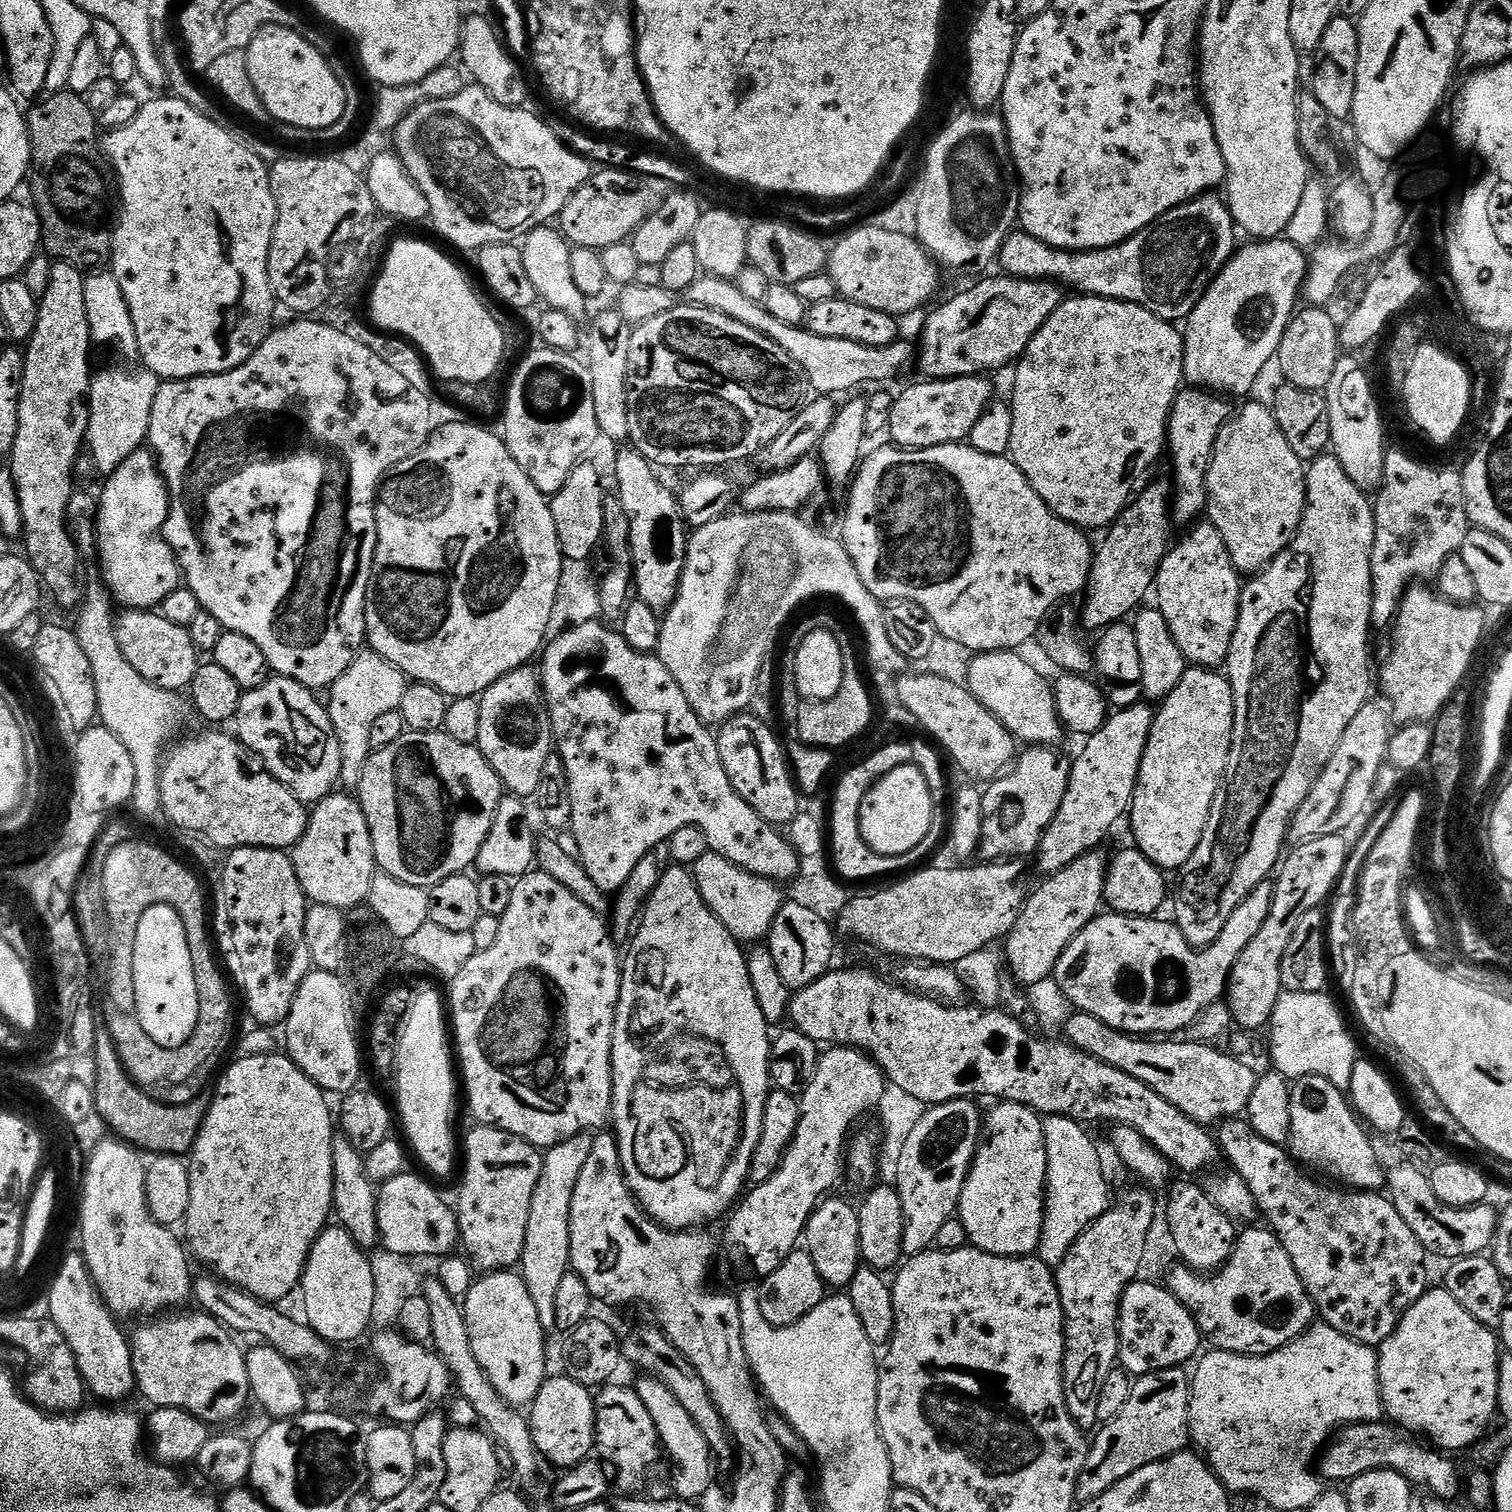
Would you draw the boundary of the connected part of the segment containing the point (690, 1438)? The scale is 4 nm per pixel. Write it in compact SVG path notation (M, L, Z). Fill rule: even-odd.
M655 1378L647 1379L635 1382L634 1389L654 1420L663 1451L667 1455L669 1452L672 1464L677 1461L681 1464L680 1474L670 1476L670 1484L676 1487L675 1495L680 1498L687 1497L691 1488L700 1492L703 1490L704 1484L708 1484L712 1480L712 1460L714 1461L712 1447L706 1442L702 1430L698 1430L694 1418L690 1418L690 1414L686 1414L682 1402L678 1402L678 1398L674 1398L672 1391Z

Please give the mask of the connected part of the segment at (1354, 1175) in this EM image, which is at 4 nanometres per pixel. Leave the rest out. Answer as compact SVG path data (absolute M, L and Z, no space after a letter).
M1320 1086L1322 1088L1304 1088L1298 1092L1298 1102L1292 1106L1292 1134L1290 1137L1290 1152L1301 1165L1313 1164L1332 1176L1337 1176L1341 1185L1352 1190L1380 1190L1386 1184L1385 1169L1380 1169L1376 1161L1376 1148L1368 1141L1364 1133L1365 1125L1358 1119L1349 1097L1331 1086Z

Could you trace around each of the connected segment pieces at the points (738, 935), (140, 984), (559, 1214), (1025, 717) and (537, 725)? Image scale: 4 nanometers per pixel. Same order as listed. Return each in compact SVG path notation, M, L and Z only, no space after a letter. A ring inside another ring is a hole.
M711 850L698 858L694 865L694 875L705 906L719 918L722 926L726 926L736 941L760 942L767 937L782 903L780 892L776 889L779 887L773 881L750 874Z
M168 904L147 908L136 923L130 951L132 998L136 1002L134 1015L145 1034L158 1047L181 1048L196 1034L196 1023L199 1021L198 992L182 918Z
M581 1134L562 1144L555 1144L543 1153L544 1169L542 1178L534 1190L530 1222L526 1230L524 1252L520 1256L519 1267L522 1269L524 1284L528 1288L530 1298L534 1298L534 1306L538 1310L540 1325L546 1330L556 1328L556 1299L558 1285L572 1263L570 1242L568 1241L568 1223L570 1222L570 1202L574 1194L576 1179L586 1165L590 1140Z
M1016 650L973 655L966 687L978 703L1004 723L1017 741L1025 740L1023 743L1028 746L1059 745L1062 723L1056 710L1053 685L1044 681L1043 674L1020 655Z
M528 666L515 668L480 693L475 747L480 749L507 791L509 788L516 796L535 797L540 790L540 781L546 775L544 763L548 760L548 751L553 751L554 737L546 723L537 673L535 676L530 669Z

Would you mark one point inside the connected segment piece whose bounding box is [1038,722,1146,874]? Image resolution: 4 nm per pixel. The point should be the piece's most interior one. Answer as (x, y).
(1101, 787)

